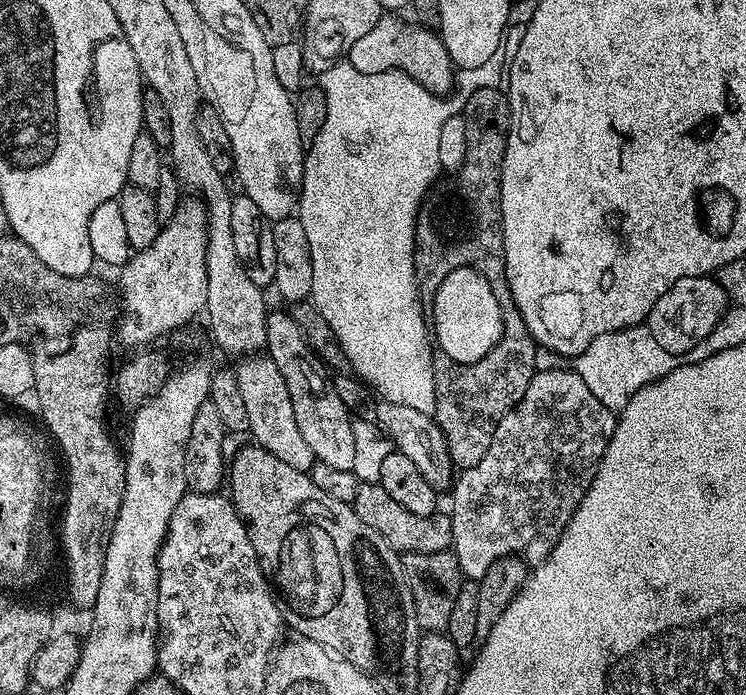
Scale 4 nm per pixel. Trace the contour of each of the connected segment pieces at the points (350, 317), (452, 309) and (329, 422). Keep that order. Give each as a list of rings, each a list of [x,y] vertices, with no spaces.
[[[337,62],[331,64],[327,70],[319,73],[318,85],[324,92],[326,100],[326,122],[318,136],[306,148],[304,158],[304,177],[300,187],[300,202],[298,205],[298,218],[306,230],[306,239],[310,241],[310,260],[314,262],[314,286],[310,303],[317,308],[330,322],[330,330],[338,338],[342,350],[348,359],[348,367],[357,372],[374,391],[377,397],[394,402],[398,406],[410,406],[413,410],[422,410],[429,414],[436,411],[436,370],[437,365],[432,364],[432,350],[434,344],[430,339],[430,328],[426,323],[426,308],[420,305],[422,293],[417,288],[415,270],[415,230],[416,217],[420,213],[420,205],[425,202],[431,193],[442,169],[438,162],[438,141],[442,134],[442,126],[446,118],[457,115],[458,108],[451,104],[450,99],[443,95],[436,95],[424,89],[414,78],[402,71],[388,71],[380,74],[359,73],[350,63]]]
[[[472,267],[450,272],[432,295],[431,302],[430,320],[435,343],[452,363],[470,365],[480,361],[504,334],[500,300],[494,297],[486,278]]]
[[[269,311],[266,322],[266,352],[276,363],[278,370],[282,370],[282,378],[286,378],[286,390],[290,390],[290,402],[294,402],[294,422],[298,422],[298,430],[302,438],[306,438],[317,461],[326,466],[335,466],[337,470],[352,470],[353,413],[348,413],[343,398],[328,385],[327,378],[320,373],[321,365],[310,355],[305,329],[287,311]]]

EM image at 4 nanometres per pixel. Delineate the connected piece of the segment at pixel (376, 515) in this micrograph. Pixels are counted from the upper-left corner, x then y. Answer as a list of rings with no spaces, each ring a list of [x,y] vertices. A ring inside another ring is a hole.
[[[380,483],[361,484],[352,508],[358,514],[358,518],[362,518],[366,526],[370,526],[370,530],[378,530],[378,534],[386,538],[389,546],[401,554],[405,552],[442,553],[449,551],[452,547],[452,519],[447,513],[437,512],[433,516],[410,514],[410,510],[398,506],[398,502],[394,502],[394,498],[386,494],[386,490]]]

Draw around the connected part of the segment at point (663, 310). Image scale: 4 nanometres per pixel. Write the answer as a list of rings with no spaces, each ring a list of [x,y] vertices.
[[[711,275],[678,278],[678,282],[674,282],[674,286],[654,302],[646,326],[662,350],[687,354],[715,330],[729,307],[726,290]]]

